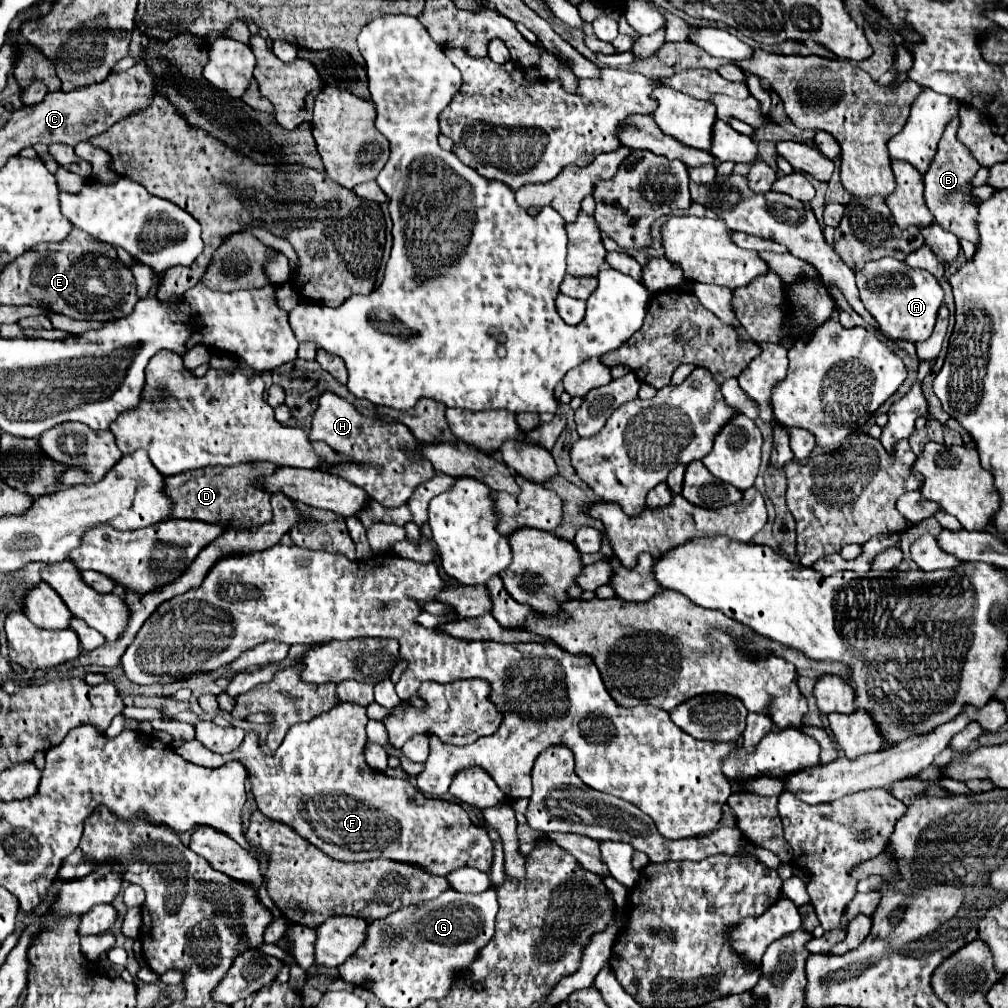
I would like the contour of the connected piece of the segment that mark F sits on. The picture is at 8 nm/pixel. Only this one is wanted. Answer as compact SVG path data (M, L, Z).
M341 703L307 723L297 723L287 731L285 741L273 753L266 755L261 751L261 741L257 733L247 733L243 743L225 755L211 753L196 738L190 741L175 741L173 749L187 761L203 767L221 767L227 761L241 761L249 771L253 783L253 795L257 799L259 811L271 821L289 825L295 833L307 839L311 845L327 853L327 857L337 861L369 861L369 859L393 859L401 863L411 863L421 867L431 875L447 875L459 867L473 867L487 871L493 861L493 845L485 829L473 825L457 803L429 799L411 781L393 779L379 771L373 771L363 759L363 747L367 743L365 707L355 703Z

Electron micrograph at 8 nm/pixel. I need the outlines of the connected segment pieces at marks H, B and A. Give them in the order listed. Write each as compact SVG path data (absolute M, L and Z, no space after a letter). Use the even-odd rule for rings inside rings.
M323 393L319 397L319 405L313 413L313 421L311 421L311 433L309 439L315 441L325 441L331 449L345 453L349 457L353 457L359 463L347 463L341 467L323 467L321 471L325 473L333 473L333 475L341 475L343 479L355 483L357 487L361 487L367 495L371 495L377 503L385 505L385 507L399 507L407 501L407 497L411 497L413 489L431 479L435 473L433 467L425 461L425 459L415 459L411 461L405 453L405 449L411 449L415 455L417 451L417 441L411 435L411 431L403 425L403 423L381 423L377 419L369 419L363 417L349 401L345 401L339 395L333 393Z
M955 115L945 131L943 137L937 145L937 153L925 173L925 199L927 199L927 207L931 209L935 221L945 227L947 231L955 233L957 237L969 239L971 243L977 245L979 237L977 237L977 227L975 227L975 215L977 215L977 205L969 203L969 191L973 189L973 185L969 183L971 177L977 173L979 165L975 163L975 159L971 159L971 153L963 147L963 143L959 143L957 139L957 129L959 129L959 115Z
M883 257L869 261L863 271L855 273L855 279L865 309L875 317L881 331L885 331L889 337L917 343L931 335L937 319L937 309L943 303L943 289L933 275L923 269L911 269L903 261Z

